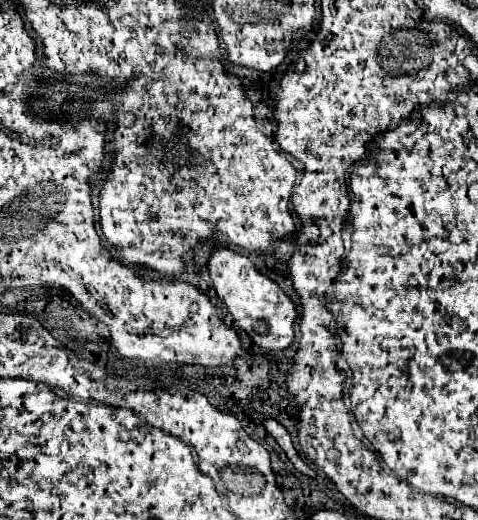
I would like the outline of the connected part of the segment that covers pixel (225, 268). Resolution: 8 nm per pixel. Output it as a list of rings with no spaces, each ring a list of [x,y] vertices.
[[[223,248],[215,250],[209,258],[209,272],[213,288],[217,290],[219,298],[227,304],[237,328],[245,330],[251,336],[251,340],[265,350],[281,352],[291,346],[295,336],[293,326],[297,318],[295,304],[271,278],[259,274],[247,256]]]

